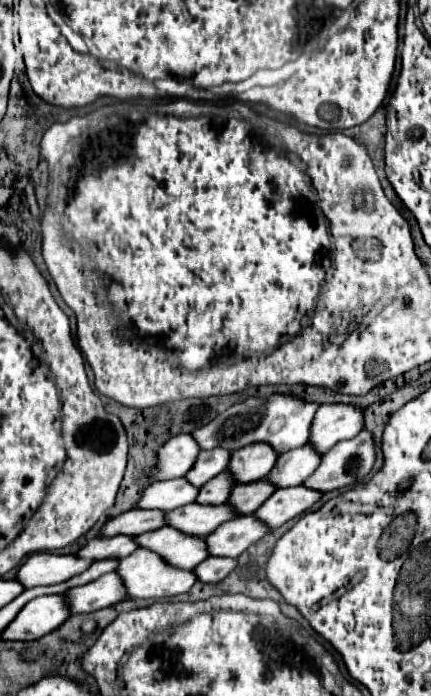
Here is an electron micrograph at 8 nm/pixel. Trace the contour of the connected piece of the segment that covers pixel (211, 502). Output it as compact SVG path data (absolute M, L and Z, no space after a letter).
M222 472L218 474L216 478L208 480L198 496L196 496L196 502L198 504L206 504L206 506L218 506L218 504L224 504L228 500L228 494L232 490L232 478L228 478L228 472Z

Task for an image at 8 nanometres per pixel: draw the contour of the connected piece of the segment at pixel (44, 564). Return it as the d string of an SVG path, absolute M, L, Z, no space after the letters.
M32 554L16 572L16 580L28 590L34 586L60 584L76 574L82 574L92 562L74 556Z

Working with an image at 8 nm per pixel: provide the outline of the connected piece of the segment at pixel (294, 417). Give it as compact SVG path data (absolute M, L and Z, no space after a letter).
M274 394L266 400L262 398L248 398L212 418L206 426L196 428L192 432L194 440L202 450L212 450L216 446L226 450L238 450L254 442L266 442L274 448L276 454L300 448L308 440L308 426L312 424L312 414L316 414L318 404L304 402L294 396L280 396Z

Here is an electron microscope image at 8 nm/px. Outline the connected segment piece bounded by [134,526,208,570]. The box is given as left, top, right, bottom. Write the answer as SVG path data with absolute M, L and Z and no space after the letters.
M170 526L134 536L134 542L180 570L194 570L196 564L208 558L208 552L204 550L204 538L188 538L188 534L180 534Z

